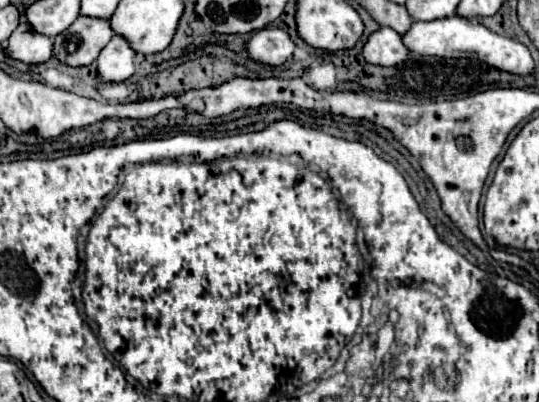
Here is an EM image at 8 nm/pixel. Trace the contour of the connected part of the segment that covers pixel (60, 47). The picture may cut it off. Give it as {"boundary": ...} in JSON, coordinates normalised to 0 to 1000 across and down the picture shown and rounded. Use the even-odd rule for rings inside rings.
{"boundary":[[[147,40],[113,90],[98,100],[98,139],[128,164],[165,164],[206,100],[202,50]]]}

